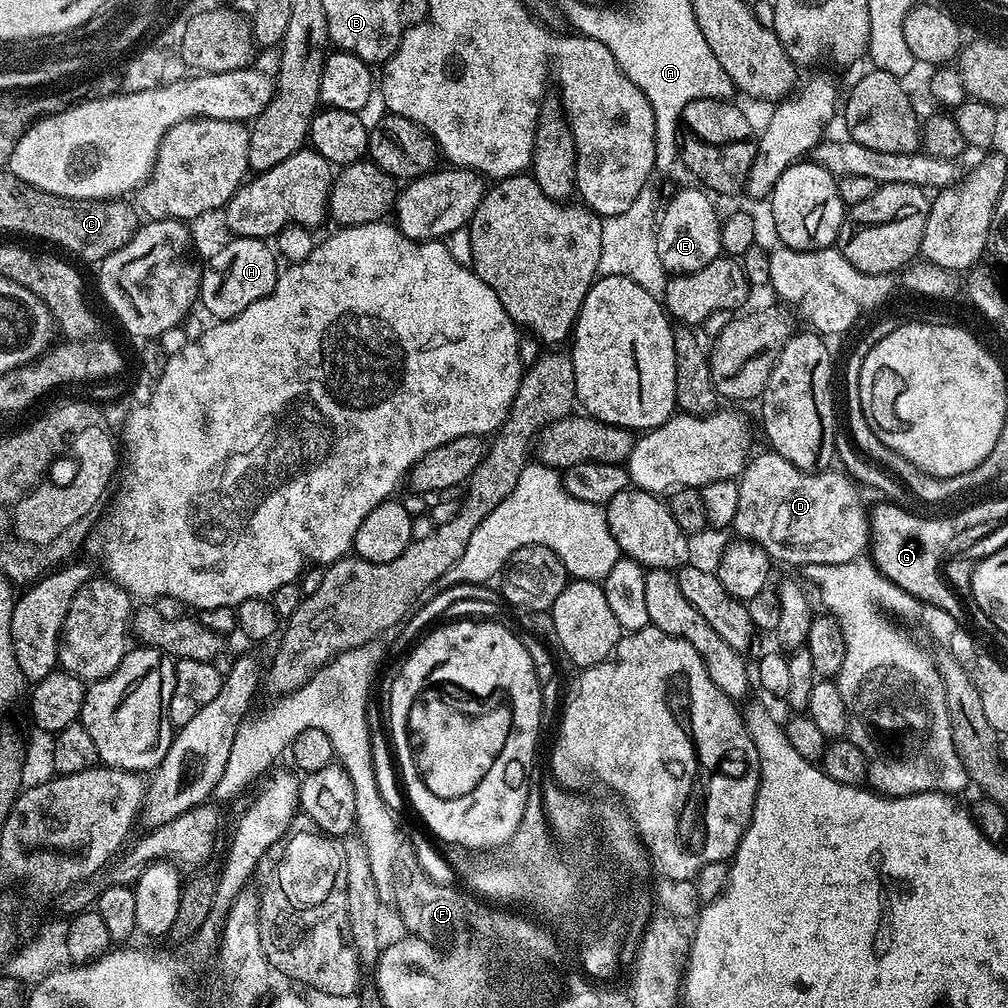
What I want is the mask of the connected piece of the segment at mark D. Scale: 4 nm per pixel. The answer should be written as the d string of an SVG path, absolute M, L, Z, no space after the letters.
M765 450L765 452L757 451L755 455L749 459L743 468L743 472L738 477L738 510L734 514L731 527L736 528L735 535L745 540L753 540L758 546L762 546L762 550L766 550L773 561L784 564L800 564L799 566L809 566L812 564L836 564L842 562L850 562L865 555L866 549L870 544L870 516L864 512L864 504L860 501L857 485L843 471L825 470L823 472L803 472L798 470L798 466L794 466L790 462L786 462L786 458L782 458L777 452Z

